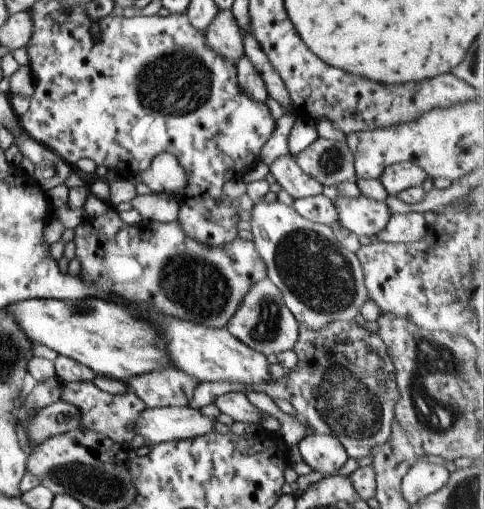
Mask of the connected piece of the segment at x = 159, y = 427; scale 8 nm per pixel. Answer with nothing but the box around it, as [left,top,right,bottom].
[135,407,213,445]

